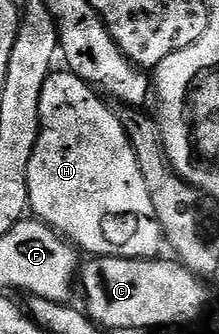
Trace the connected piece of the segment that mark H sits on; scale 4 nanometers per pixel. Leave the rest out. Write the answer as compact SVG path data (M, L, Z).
M57 69L43 81L43 93L39 93L39 121L41 131L27 169L29 211L64 235L74 247L82 252L89 251L85 253L90 256L158 258L162 254L163 234L157 220L157 205L151 201L151 193L147 193L147 181L143 181L143 173L139 173L135 149L112 106L78 75L68 69Z

